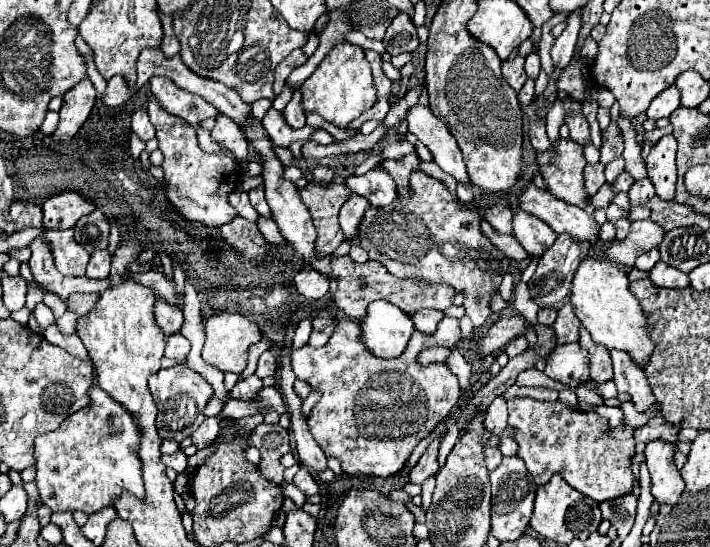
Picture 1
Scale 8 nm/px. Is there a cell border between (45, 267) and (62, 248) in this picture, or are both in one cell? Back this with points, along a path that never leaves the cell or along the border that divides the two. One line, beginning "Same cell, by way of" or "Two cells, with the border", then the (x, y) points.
Two cells, with the border (43, 230), (44, 237), (52, 244), (52, 259), (57, 270), (65, 276), (86, 277)

